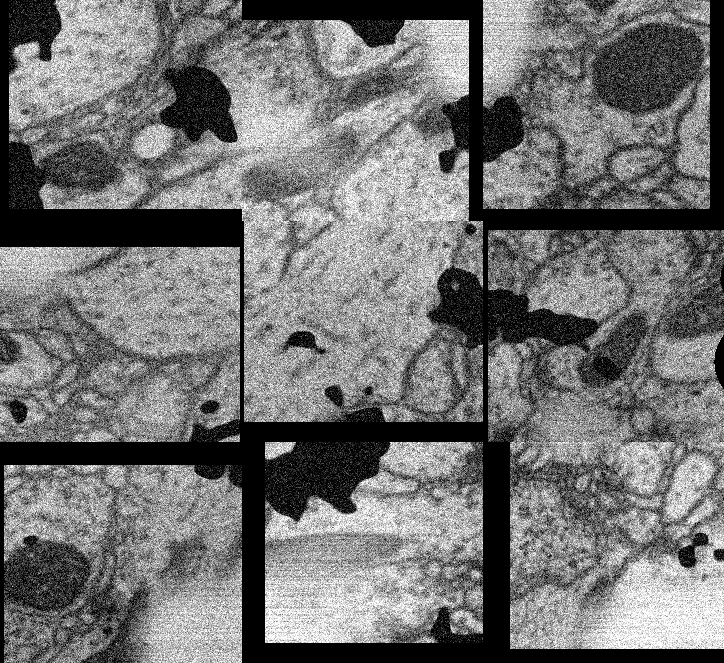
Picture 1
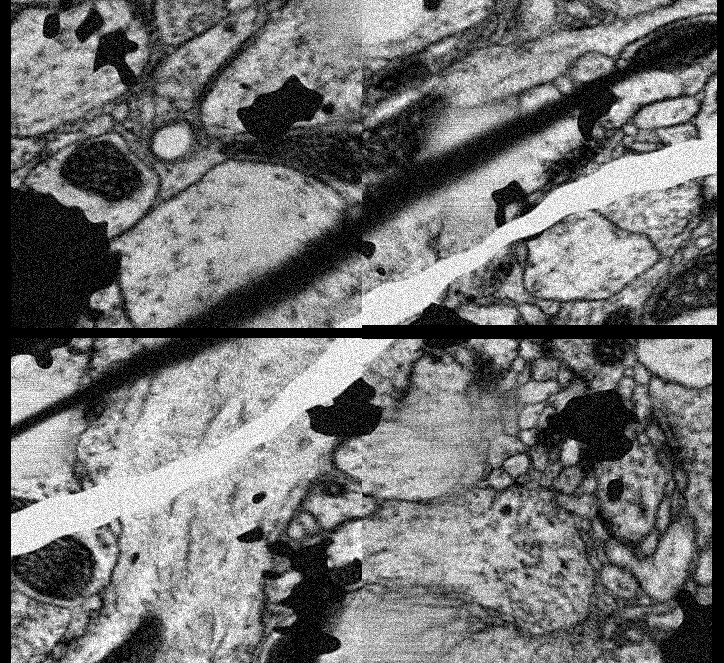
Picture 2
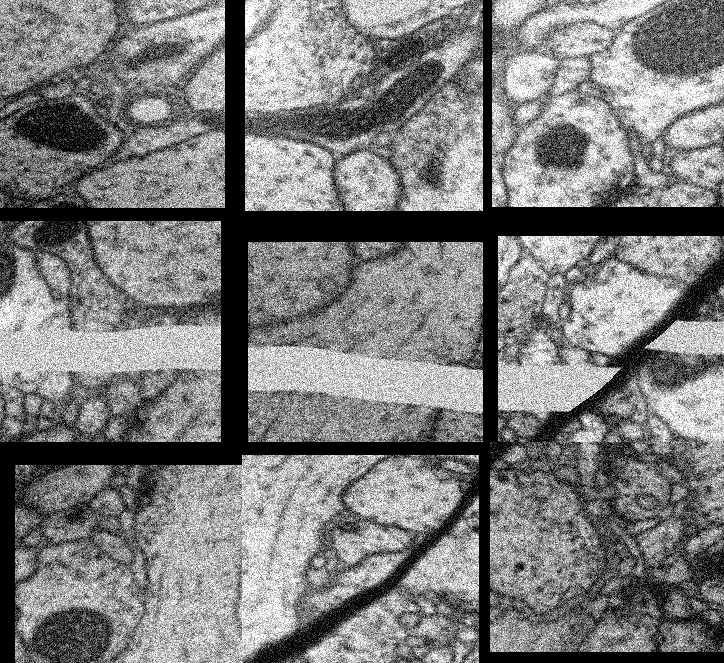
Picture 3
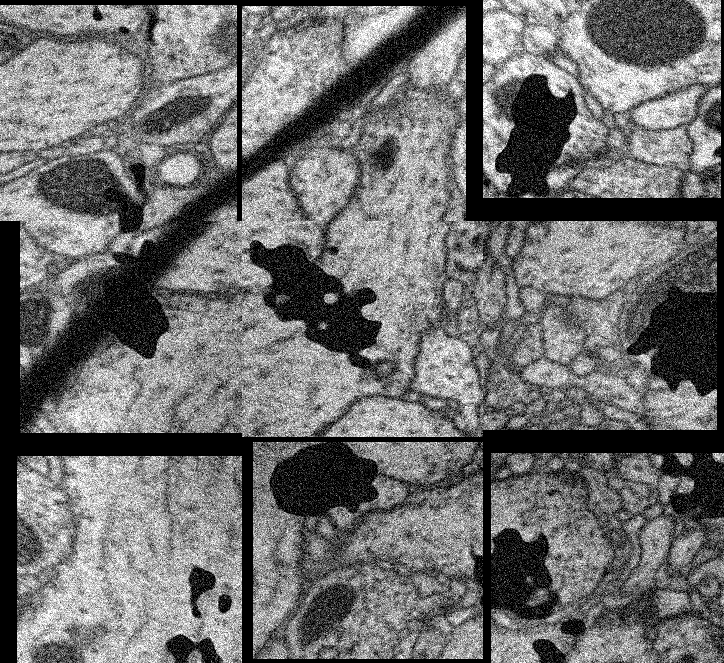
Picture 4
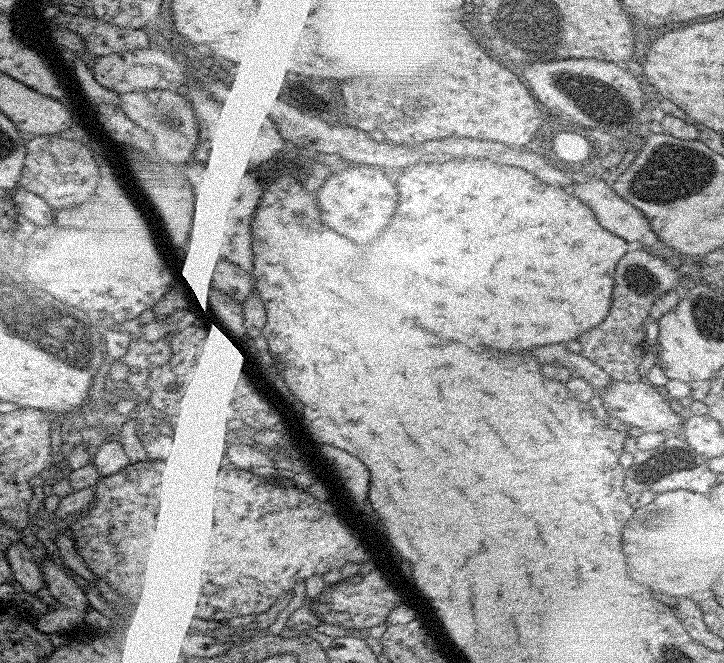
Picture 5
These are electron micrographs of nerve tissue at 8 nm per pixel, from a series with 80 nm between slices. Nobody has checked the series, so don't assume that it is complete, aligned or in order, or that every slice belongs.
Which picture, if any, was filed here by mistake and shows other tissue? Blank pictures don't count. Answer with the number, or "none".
none

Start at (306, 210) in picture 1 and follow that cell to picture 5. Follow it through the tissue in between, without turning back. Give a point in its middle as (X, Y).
(358, 202)

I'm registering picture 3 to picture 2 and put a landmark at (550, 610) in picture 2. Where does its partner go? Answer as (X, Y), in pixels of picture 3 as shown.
(556, 581)

